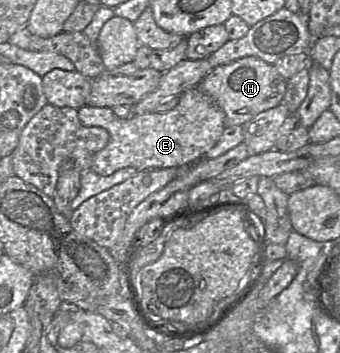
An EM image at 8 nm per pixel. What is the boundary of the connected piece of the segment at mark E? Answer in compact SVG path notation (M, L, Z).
M196 87L182 92L178 105L166 113L153 111L121 118L112 108L83 105L78 109L78 118L85 127L101 127L109 133L109 142L93 156L90 167L101 176L109 176L125 167L144 171L195 164L205 158L225 128L224 112Z

